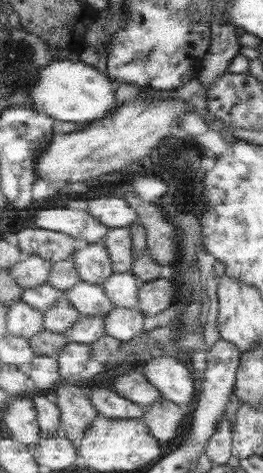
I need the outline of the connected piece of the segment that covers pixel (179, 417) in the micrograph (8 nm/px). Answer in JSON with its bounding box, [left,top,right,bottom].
[144,399,189,444]

